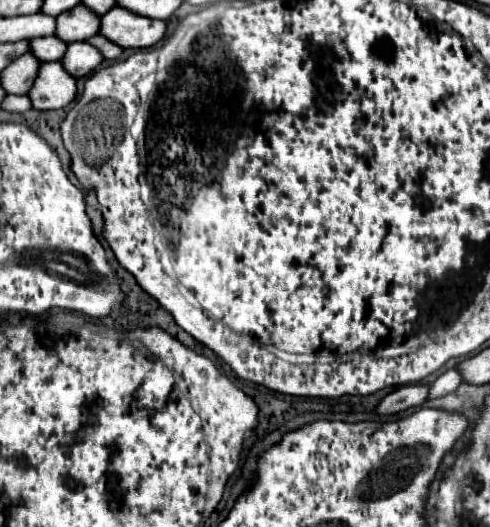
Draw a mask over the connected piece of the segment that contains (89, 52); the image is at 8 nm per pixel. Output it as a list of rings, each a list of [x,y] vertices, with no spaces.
[[[87,42],[69,44],[67,52],[61,58],[61,64],[65,66],[65,70],[75,78],[91,74],[101,62],[103,62],[103,56],[99,54],[99,50]]]

